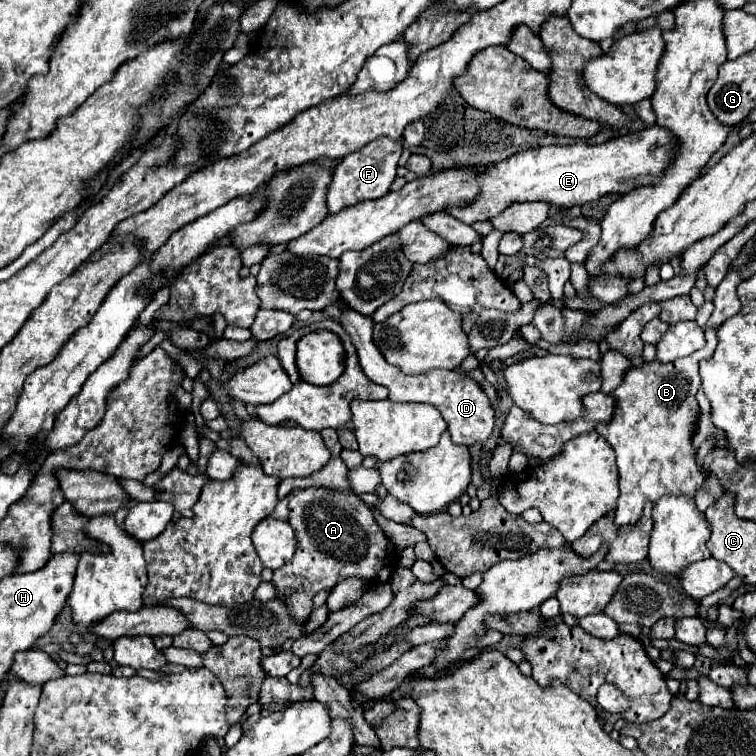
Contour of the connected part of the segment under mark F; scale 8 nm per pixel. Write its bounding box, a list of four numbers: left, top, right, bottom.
[327,139,403,213]

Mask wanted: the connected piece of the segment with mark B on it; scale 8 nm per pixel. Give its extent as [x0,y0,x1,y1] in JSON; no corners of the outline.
[595,329,717,525]

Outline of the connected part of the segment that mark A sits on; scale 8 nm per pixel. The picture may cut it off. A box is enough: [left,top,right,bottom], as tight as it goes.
[271,487,399,621]

